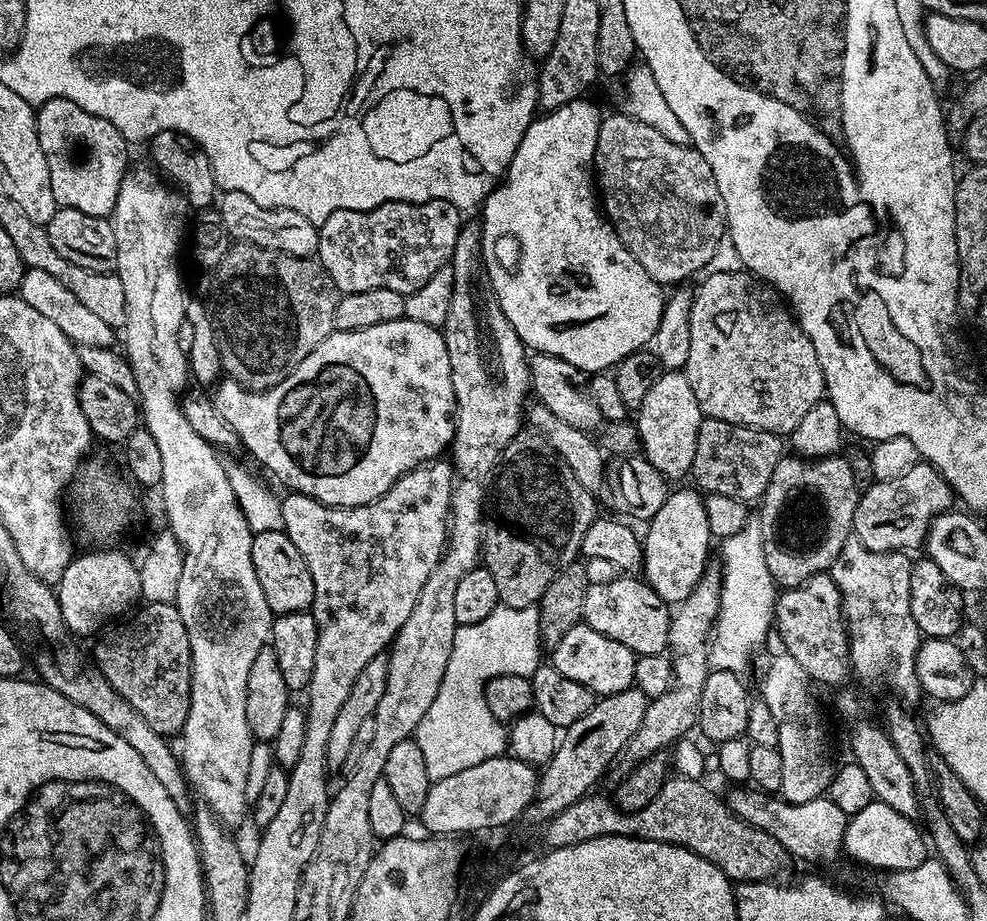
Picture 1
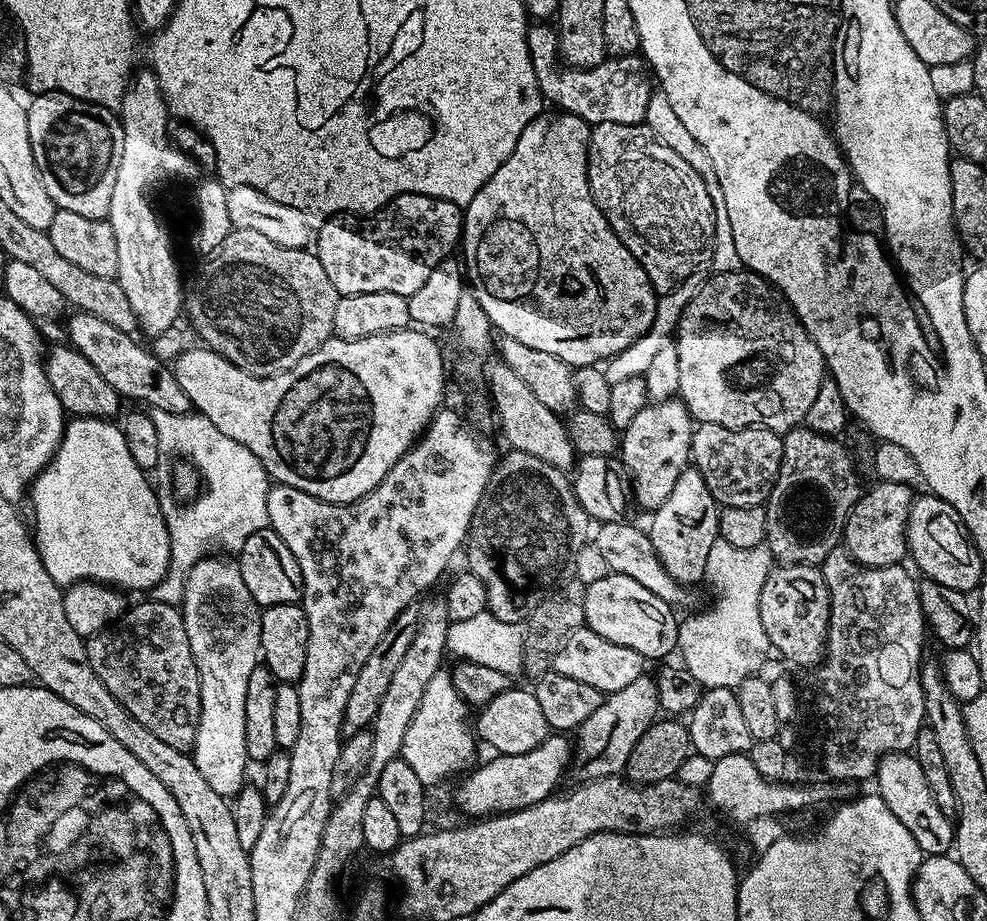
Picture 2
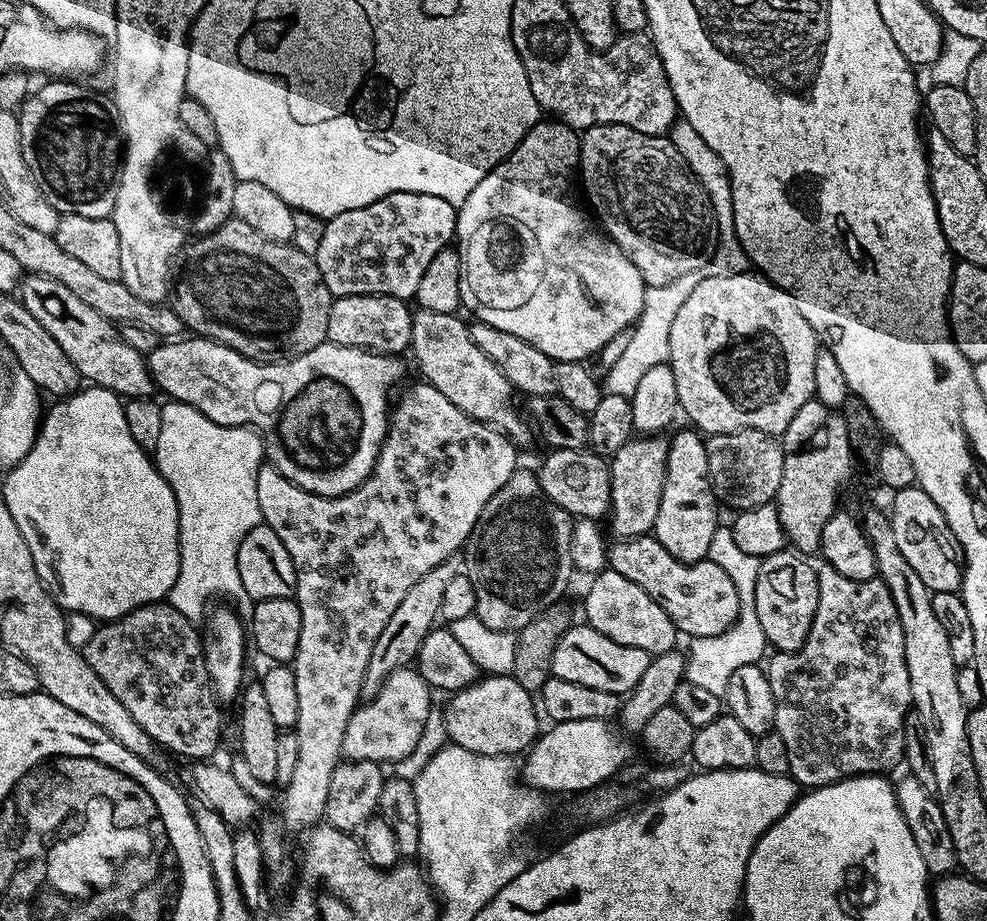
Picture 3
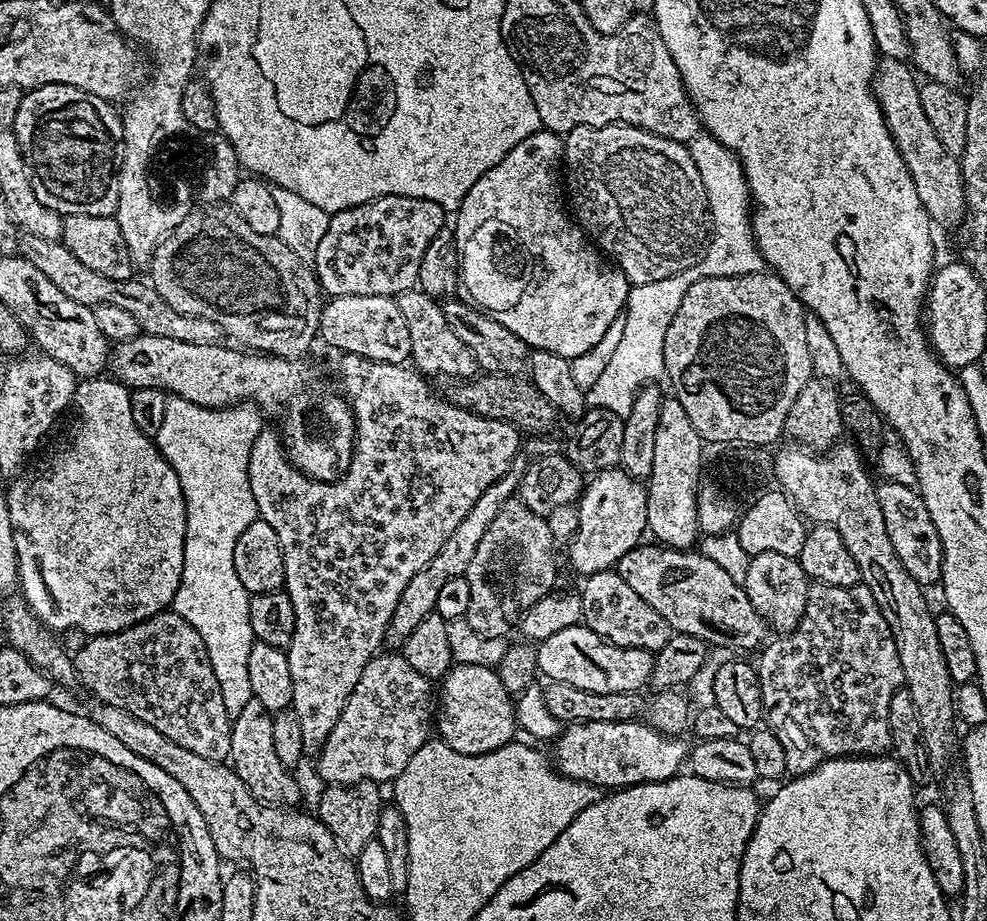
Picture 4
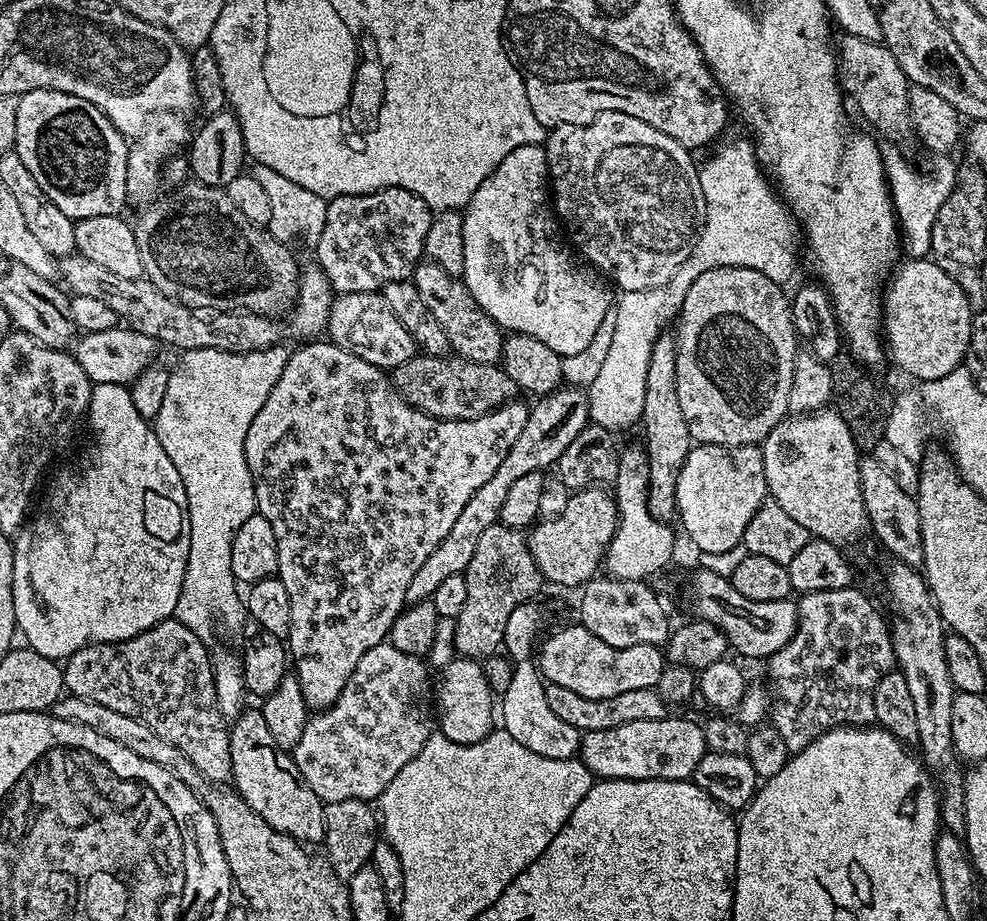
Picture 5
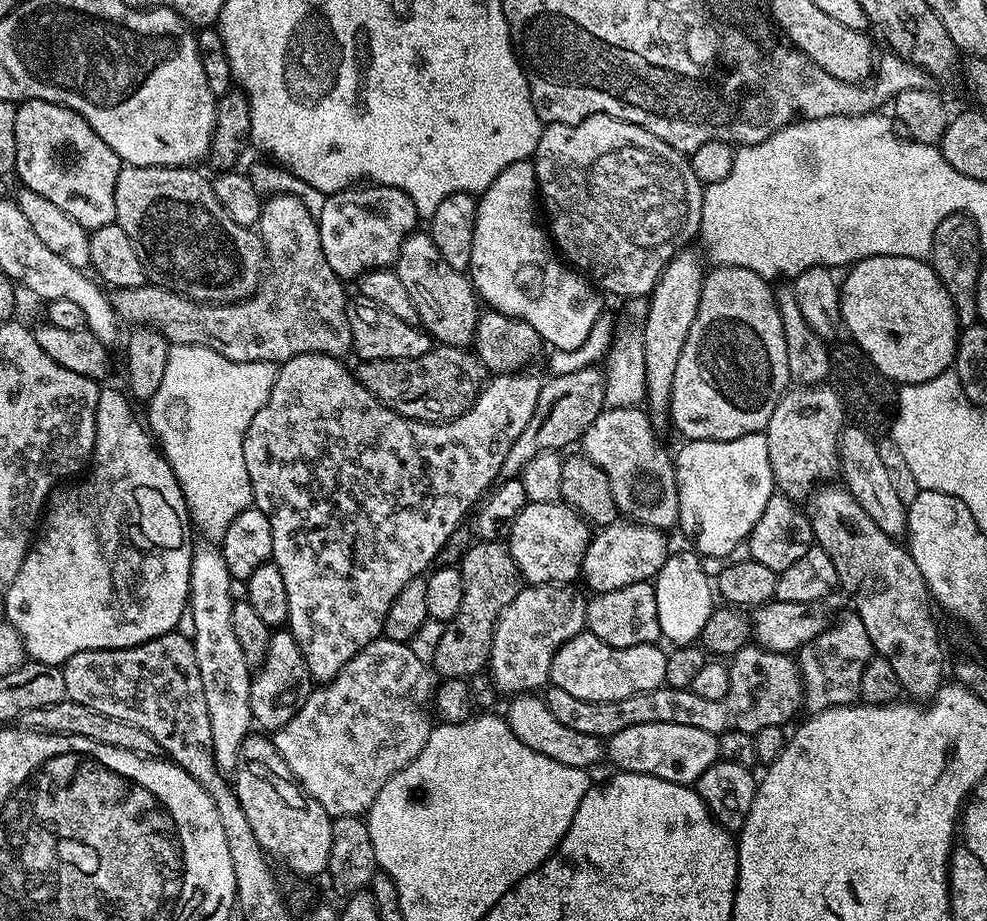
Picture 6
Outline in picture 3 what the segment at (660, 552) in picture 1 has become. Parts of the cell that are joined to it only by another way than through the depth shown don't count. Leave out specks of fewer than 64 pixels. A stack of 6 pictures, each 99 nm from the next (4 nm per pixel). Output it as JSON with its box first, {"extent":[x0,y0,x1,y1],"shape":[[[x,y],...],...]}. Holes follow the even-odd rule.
{"extent":[654,431,718,564],"shape":[[[691,431],[676,432],[668,440],[666,482],[662,486],[662,503],[658,506],[654,529],[656,541],[670,554],[674,554],[674,558],[687,564],[707,557],[710,538],[714,538],[718,527],[718,501],[708,477],[705,437],[699,431]]]}

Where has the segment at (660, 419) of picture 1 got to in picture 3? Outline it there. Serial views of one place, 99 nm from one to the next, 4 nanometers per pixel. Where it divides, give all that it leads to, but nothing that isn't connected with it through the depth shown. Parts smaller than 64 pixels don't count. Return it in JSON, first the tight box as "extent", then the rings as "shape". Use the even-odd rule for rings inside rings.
{"extent":[610,434,668,537],"shape":[[[660,434],[641,435],[628,440],[610,458],[610,519],[613,537],[646,536],[655,529],[658,506],[662,503],[662,486],[666,482],[667,461],[668,440]]]}

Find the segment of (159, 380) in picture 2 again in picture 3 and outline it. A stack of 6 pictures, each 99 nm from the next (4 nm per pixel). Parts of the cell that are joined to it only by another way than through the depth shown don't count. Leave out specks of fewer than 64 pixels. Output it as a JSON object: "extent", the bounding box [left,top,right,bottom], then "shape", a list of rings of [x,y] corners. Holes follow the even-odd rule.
{"extent":[18,274,156,399],"shape":[[[30,274],[21,281],[18,296],[30,314],[37,318],[38,322],[58,343],[58,346],[64,350],[66,356],[70,358],[70,362],[78,370],[81,379],[95,387],[108,389],[123,399],[151,397],[155,393],[156,387],[152,381],[152,375],[149,373],[145,355],[125,342],[123,335],[111,320],[91,309],[82,299],[75,297],[66,286],[54,282],[53,279],[46,279],[45,276]]]}

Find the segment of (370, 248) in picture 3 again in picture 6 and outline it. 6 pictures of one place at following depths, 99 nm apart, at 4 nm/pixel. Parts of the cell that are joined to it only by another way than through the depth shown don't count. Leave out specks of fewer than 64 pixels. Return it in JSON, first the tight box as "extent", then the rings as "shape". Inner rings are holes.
{"extent":[318,184,418,282],"shape":[[[372,184],[343,188],[341,192],[326,195],[318,223],[322,254],[326,254],[330,270],[341,280],[351,282],[375,268],[392,268],[404,239],[417,231],[418,217],[414,202],[402,190]]]}

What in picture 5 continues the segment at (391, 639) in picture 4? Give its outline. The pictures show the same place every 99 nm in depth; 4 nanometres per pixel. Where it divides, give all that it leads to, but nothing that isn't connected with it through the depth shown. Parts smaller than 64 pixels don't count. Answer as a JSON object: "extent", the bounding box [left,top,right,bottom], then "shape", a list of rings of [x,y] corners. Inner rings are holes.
{"extent":[405,386,589,605],"shape":[[[561,386],[549,396],[539,397],[529,407],[526,426],[522,426],[518,442],[514,442],[506,458],[502,458],[502,466],[498,466],[494,478],[487,480],[478,489],[478,494],[474,494],[474,498],[466,502],[462,514],[458,514],[454,527],[450,529],[450,534],[446,534],[446,538],[442,538],[442,542],[434,546],[434,554],[430,554],[430,558],[426,558],[426,562],[422,562],[422,567],[414,574],[410,587],[406,589],[405,605],[431,598],[444,579],[463,574],[470,566],[470,558],[474,558],[482,530],[490,530],[490,526],[499,521],[502,504],[506,494],[513,489],[514,482],[531,471],[543,473],[546,468],[551,469],[562,458],[562,450],[566,450],[566,446],[570,446],[570,442],[574,442],[574,438],[578,438],[578,434],[582,434],[589,423],[587,391],[575,386]]]}

